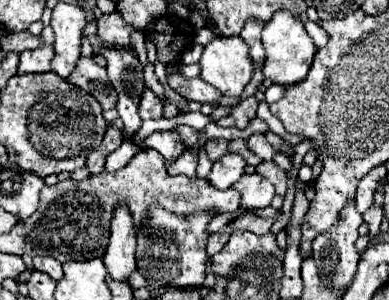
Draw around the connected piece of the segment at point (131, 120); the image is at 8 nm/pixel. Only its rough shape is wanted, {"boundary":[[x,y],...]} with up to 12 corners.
{"boundary":[[101,46],[119,94],[125,140],[141,126],[143,66],[131,48]]}

